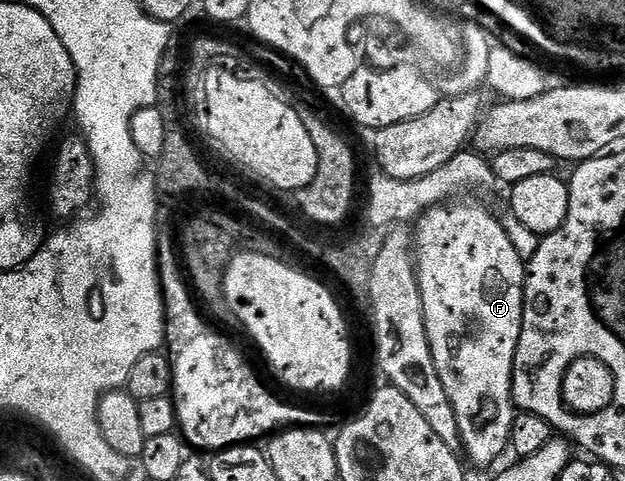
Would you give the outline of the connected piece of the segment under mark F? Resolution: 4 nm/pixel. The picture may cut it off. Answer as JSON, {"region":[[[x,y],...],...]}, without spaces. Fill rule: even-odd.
{"region":[[[448,202],[443,206],[429,208],[415,221],[414,231],[414,255],[416,257],[416,277],[420,287],[420,297],[424,307],[424,321],[426,322],[426,334],[430,342],[430,350],[434,358],[434,366],[438,370],[438,378],[442,378],[442,386],[446,386],[446,394],[450,398],[450,406],[454,406],[454,418],[458,418],[458,430],[460,442],[465,457],[469,456],[476,464],[492,464],[505,451],[510,448],[512,439],[512,423],[518,411],[512,403],[512,371],[516,361],[516,347],[522,330],[522,318],[524,317],[524,278],[526,264],[520,260],[518,252],[514,248],[503,223],[488,208],[480,204],[458,204],[460,202]]]}

